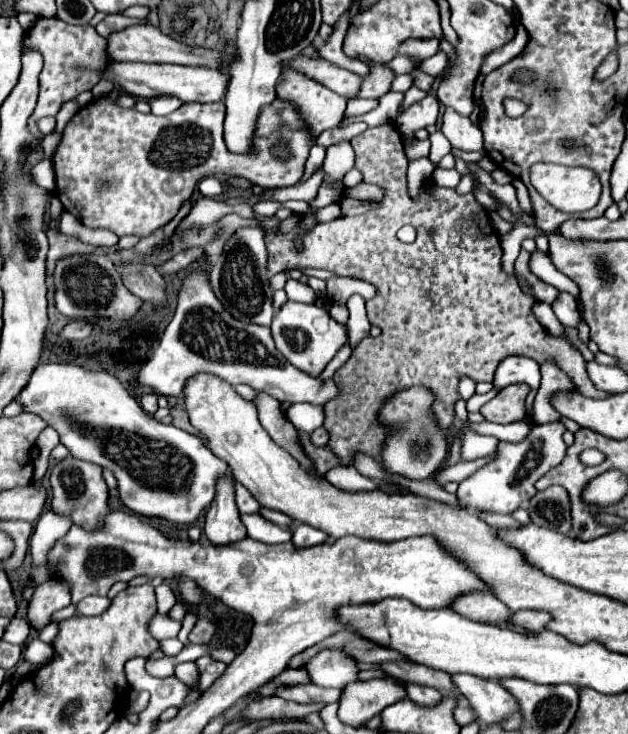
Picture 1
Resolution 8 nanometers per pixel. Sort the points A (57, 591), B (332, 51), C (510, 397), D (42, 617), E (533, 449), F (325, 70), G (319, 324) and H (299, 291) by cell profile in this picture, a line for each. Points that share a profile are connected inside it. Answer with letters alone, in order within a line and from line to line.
A D
B
C
E
F
G
H

